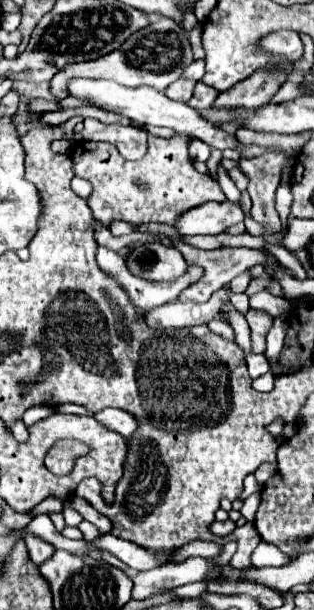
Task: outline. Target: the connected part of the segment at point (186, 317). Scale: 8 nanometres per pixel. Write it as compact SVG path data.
M218 291L212 295L208 303L196 303L196 301L170 301L160 307L154 307L148 311L146 321L150 327L192 327L208 323L216 311L220 311L222 299L226 299L224 291Z

